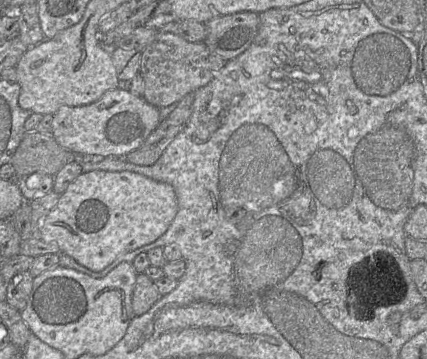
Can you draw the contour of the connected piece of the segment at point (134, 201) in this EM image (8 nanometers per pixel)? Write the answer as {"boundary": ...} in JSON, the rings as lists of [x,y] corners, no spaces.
{"boundary":[[[94,170],[80,174],[59,197],[56,206],[48,213],[43,220],[39,230],[38,238],[46,243],[52,243],[58,246],[61,254],[68,255],[76,260],[82,266],[93,272],[101,272],[109,266],[117,257],[122,254],[136,250],[142,246],[150,244],[162,236],[174,220],[178,211],[178,203],[174,189],[169,184],[158,182],[132,171],[104,171]]]}

